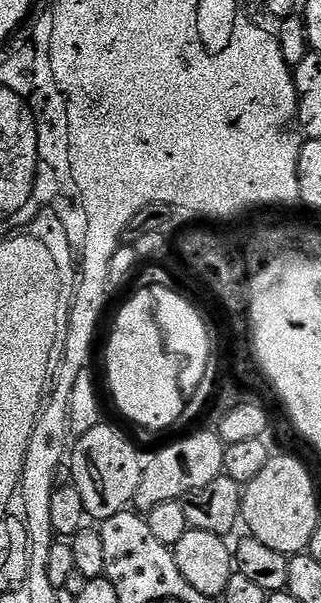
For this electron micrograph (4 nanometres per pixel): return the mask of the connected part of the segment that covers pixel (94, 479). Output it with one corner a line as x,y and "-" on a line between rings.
100,422
96,428
93,430
89,430
89,434
85,434
84,436
78,437
74,441
75,443
75,449
70,449
69,452
69,460
71,456
71,476
70,479
73,481
75,489
77,490
77,494
81,494
81,502
85,502
85,510
87,511
88,517
92,521
95,522
101,522
105,518
113,518
113,514
117,514
118,512
124,511
134,501
135,495
137,494
137,486
141,482
141,478
143,477
143,469
145,467
145,460
144,457
139,457
139,452
137,449
134,448
133,445
130,444
129,441
127,441
127,436
123,432
118,432
115,428
110,428
109,425
107,425
107,422

